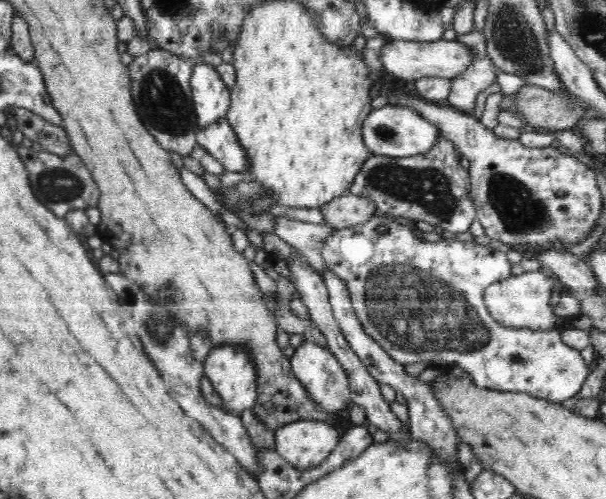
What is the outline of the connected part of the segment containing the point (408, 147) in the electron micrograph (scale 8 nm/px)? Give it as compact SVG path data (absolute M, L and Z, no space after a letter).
M386 104L372 109L364 119L362 136L370 154L404 158L424 154L436 144L439 135L437 126L407 106Z

